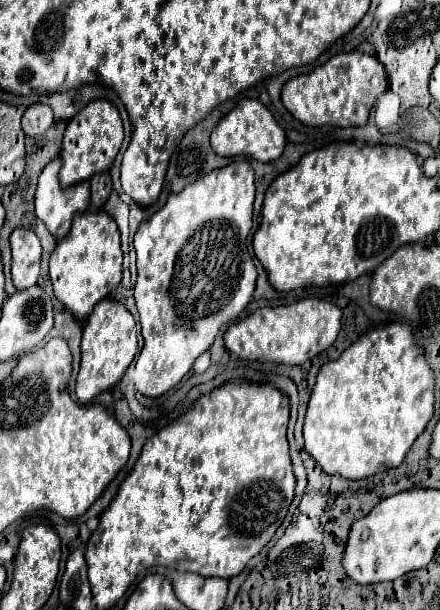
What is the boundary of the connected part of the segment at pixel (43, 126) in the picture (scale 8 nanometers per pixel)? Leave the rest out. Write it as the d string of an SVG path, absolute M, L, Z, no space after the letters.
M35 103L31 105L25 115L23 115L23 131L29 137L43 135L53 123L53 111L45 103Z

